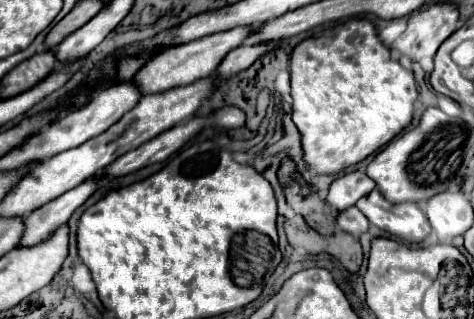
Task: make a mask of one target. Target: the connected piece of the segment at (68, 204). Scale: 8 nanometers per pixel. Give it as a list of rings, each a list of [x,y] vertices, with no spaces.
[[[86,179],[78,187],[70,189],[56,201],[46,203],[44,207],[32,211],[24,219],[24,233],[18,243],[18,247],[34,247],[44,243],[58,227],[66,225],[70,215],[98,189],[98,185],[92,185],[92,179]]]

